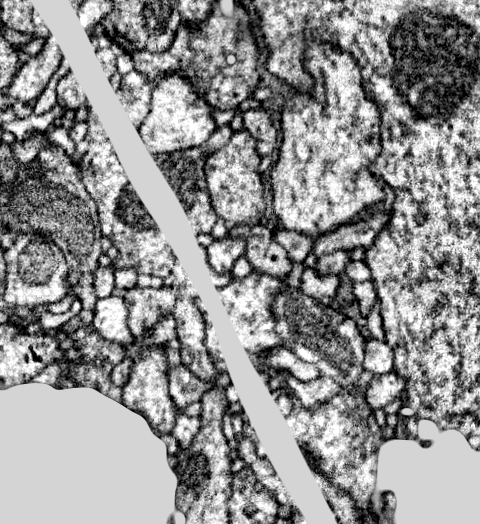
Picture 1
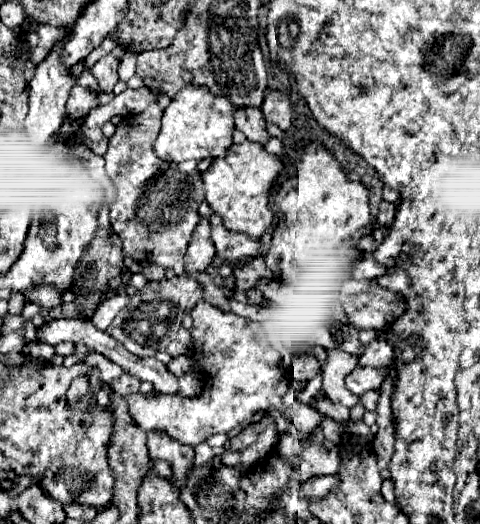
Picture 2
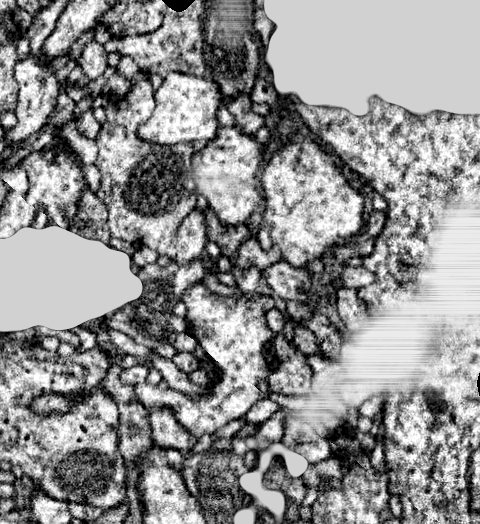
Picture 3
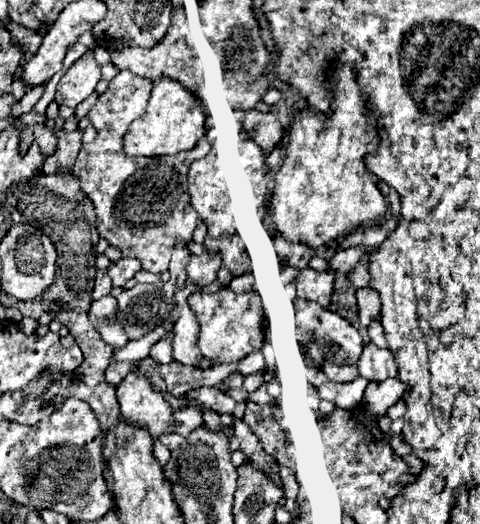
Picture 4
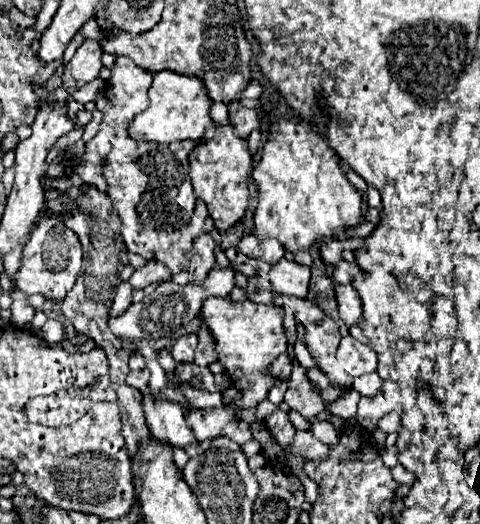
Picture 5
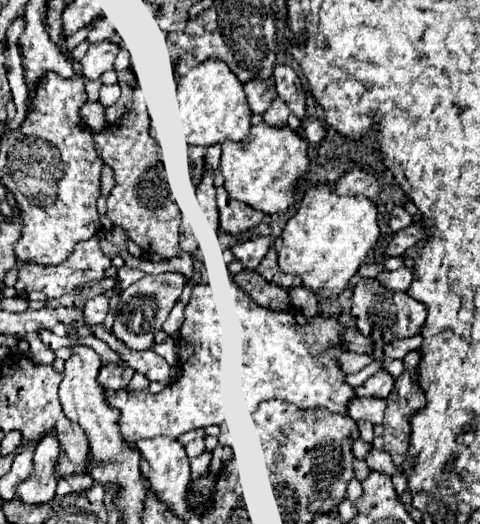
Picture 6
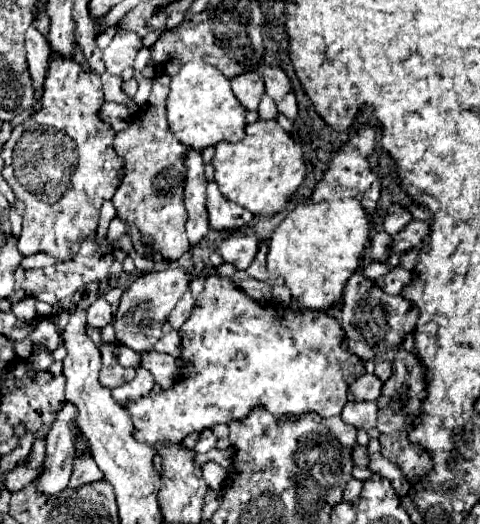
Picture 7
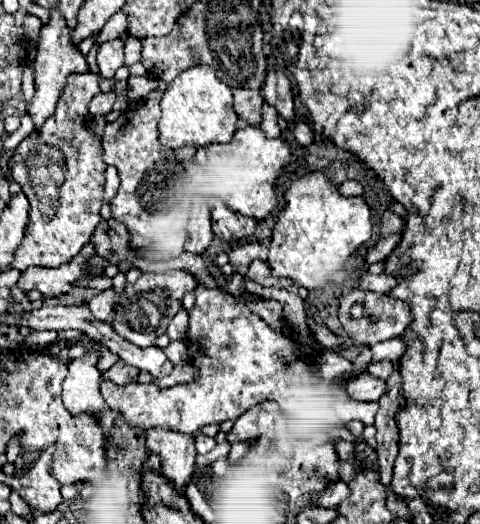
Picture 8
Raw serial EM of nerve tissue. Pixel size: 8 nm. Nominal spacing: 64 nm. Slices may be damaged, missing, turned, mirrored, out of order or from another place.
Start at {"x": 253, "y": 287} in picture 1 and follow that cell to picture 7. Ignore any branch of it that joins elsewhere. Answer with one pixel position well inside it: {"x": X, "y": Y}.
{"x": 237, "y": 354}

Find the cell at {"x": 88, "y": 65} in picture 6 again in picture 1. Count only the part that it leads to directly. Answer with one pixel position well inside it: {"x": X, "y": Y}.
{"x": 73, "y": 90}

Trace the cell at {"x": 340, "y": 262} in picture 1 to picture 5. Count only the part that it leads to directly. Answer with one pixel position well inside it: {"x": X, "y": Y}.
{"x": 330, "y": 252}

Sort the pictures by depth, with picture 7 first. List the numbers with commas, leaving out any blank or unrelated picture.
7, 6, 8, 2, 3, 5, 4, 1

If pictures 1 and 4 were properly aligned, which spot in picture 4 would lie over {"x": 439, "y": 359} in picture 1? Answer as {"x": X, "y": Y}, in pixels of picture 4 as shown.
{"x": 441, "y": 363}

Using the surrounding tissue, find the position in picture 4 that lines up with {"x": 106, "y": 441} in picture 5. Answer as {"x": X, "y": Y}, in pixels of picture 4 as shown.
{"x": 80, "y": 436}

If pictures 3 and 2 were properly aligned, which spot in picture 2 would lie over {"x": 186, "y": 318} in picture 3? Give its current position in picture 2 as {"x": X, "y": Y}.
{"x": 194, "y": 336}

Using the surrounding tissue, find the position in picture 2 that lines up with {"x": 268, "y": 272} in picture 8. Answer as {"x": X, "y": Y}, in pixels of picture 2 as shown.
{"x": 269, "y": 285}

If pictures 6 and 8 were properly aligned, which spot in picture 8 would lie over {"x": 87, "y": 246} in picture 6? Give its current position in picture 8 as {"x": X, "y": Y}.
{"x": 90, "y": 245}

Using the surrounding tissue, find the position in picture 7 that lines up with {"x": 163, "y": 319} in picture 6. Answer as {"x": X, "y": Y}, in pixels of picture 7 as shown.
{"x": 167, "y": 318}

